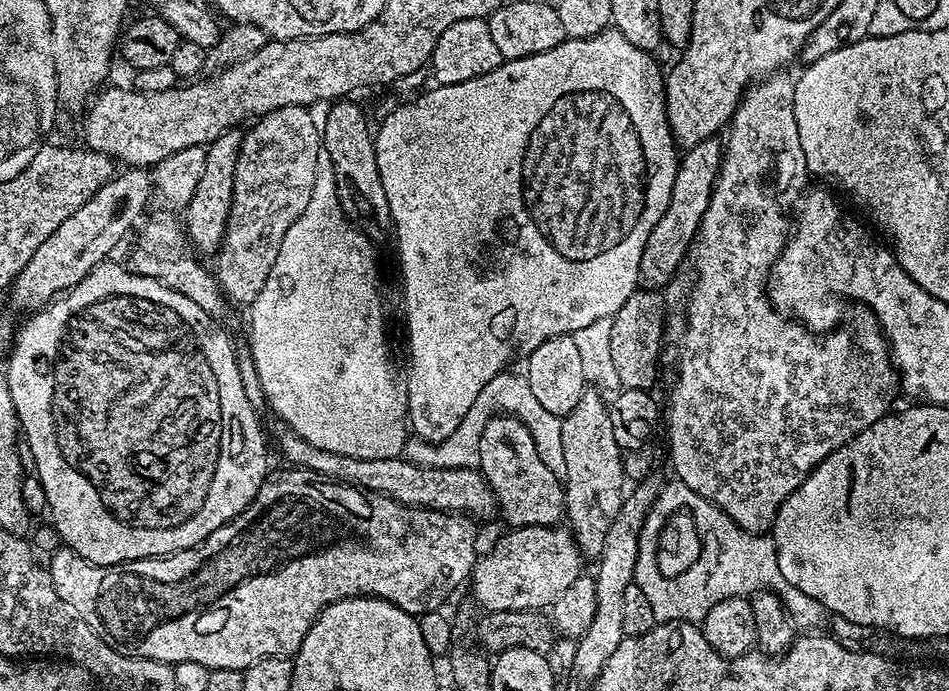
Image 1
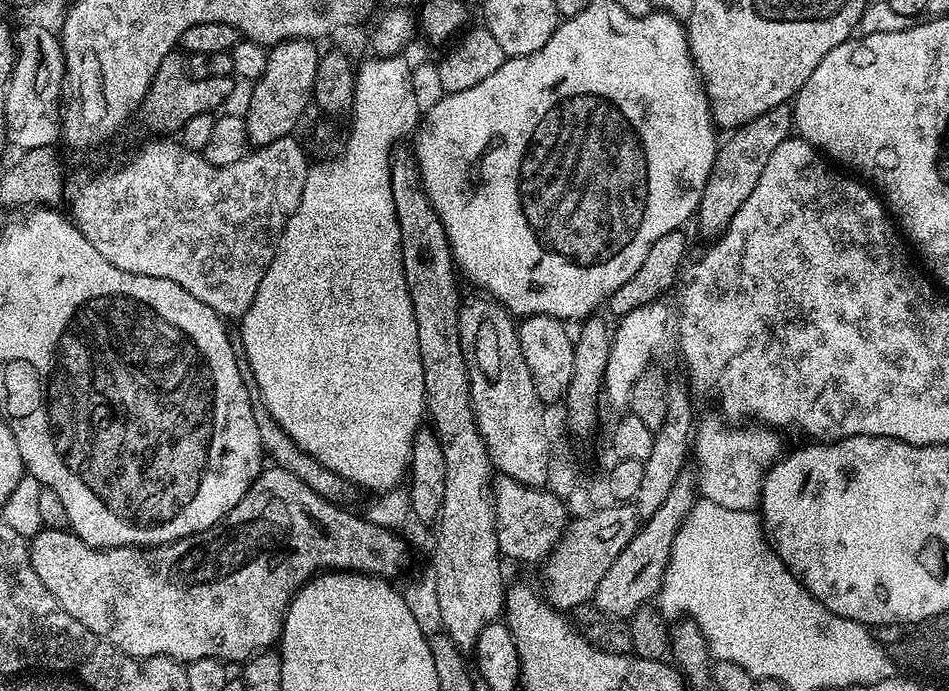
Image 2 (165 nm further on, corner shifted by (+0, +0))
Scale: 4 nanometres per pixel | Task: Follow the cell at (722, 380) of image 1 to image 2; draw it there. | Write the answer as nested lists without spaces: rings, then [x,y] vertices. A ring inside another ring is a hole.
[[[720,418],[704,420],[701,424],[699,421],[694,428],[694,468],[698,473],[699,495],[710,502],[718,502],[718,506],[726,506],[726,510],[753,511],[760,502],[764,475],[781,459],[780,436],[779,431],[767,426],[733,426]]]

